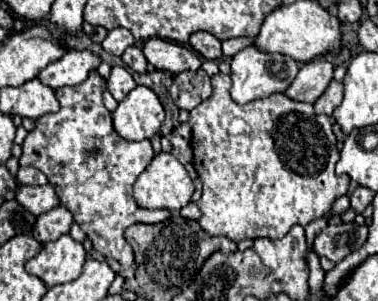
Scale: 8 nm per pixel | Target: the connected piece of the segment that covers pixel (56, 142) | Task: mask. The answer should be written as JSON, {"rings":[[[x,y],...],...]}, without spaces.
{"rings":[[[96,71],[76,87],[56,89],[60,111],[36,119],[36,127],[22,143],[20,165],[40,169],[58,187],[60,205],[74,215],[74,221],[92,239],[94,249],[120,265],[120,275],[126,279],[134,275],[136,261],[124,231],[136,223],[162,223],[170,217],[170,211],[156,215],[156,211],[146,211],[136,205],[132,183],[152,163],[152,145],[148,139],[140,143],[126,141],[114,131],[112,115],[102,105],[104,89],[106,81]]]}

